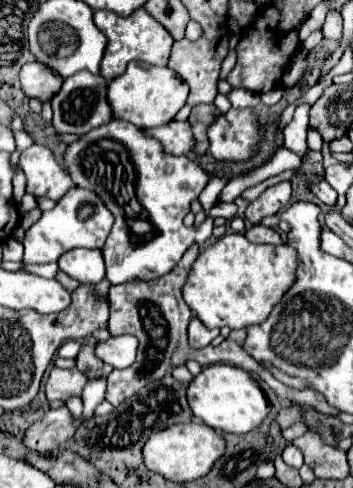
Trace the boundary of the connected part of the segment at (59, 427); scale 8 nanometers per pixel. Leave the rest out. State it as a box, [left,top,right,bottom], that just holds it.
[22,406,80,452]

